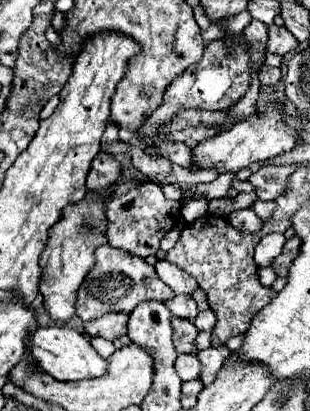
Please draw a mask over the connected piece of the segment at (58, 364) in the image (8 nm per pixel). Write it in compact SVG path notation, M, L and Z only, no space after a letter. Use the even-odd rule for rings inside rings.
M39 328L33 336L33 356L39 362L41 370L51 374L55 380L61 382L73 382L73 380L85 380L85 378L99 378L107 372L107 358L103 358L93 346L91 340L73 330L73 328Z

